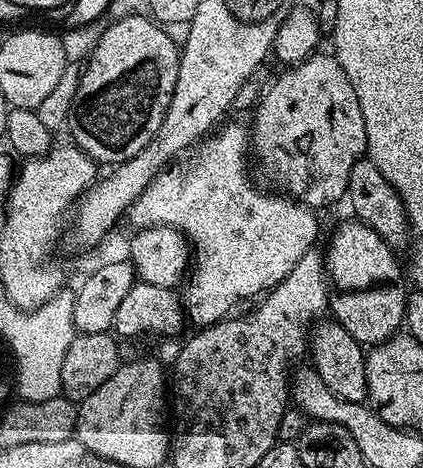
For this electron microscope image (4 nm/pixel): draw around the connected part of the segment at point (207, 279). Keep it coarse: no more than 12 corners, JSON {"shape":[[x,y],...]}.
{"shape":[[221,128],[128,213],[186,237],[185,319],[217,324],[315,247],[317,215],[254,188]]}

